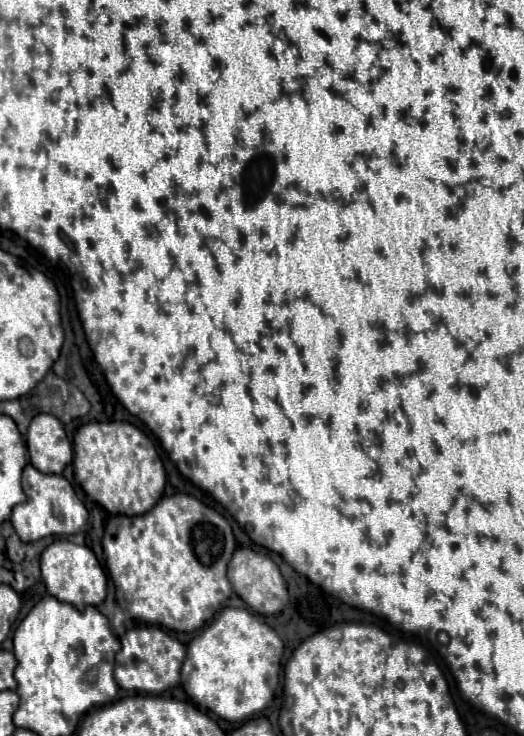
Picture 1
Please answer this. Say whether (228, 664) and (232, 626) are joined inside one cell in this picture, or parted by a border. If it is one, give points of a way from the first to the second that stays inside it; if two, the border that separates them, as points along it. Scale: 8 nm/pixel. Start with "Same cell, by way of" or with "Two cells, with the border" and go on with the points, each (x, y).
Same cell, by way of (237, 666)

